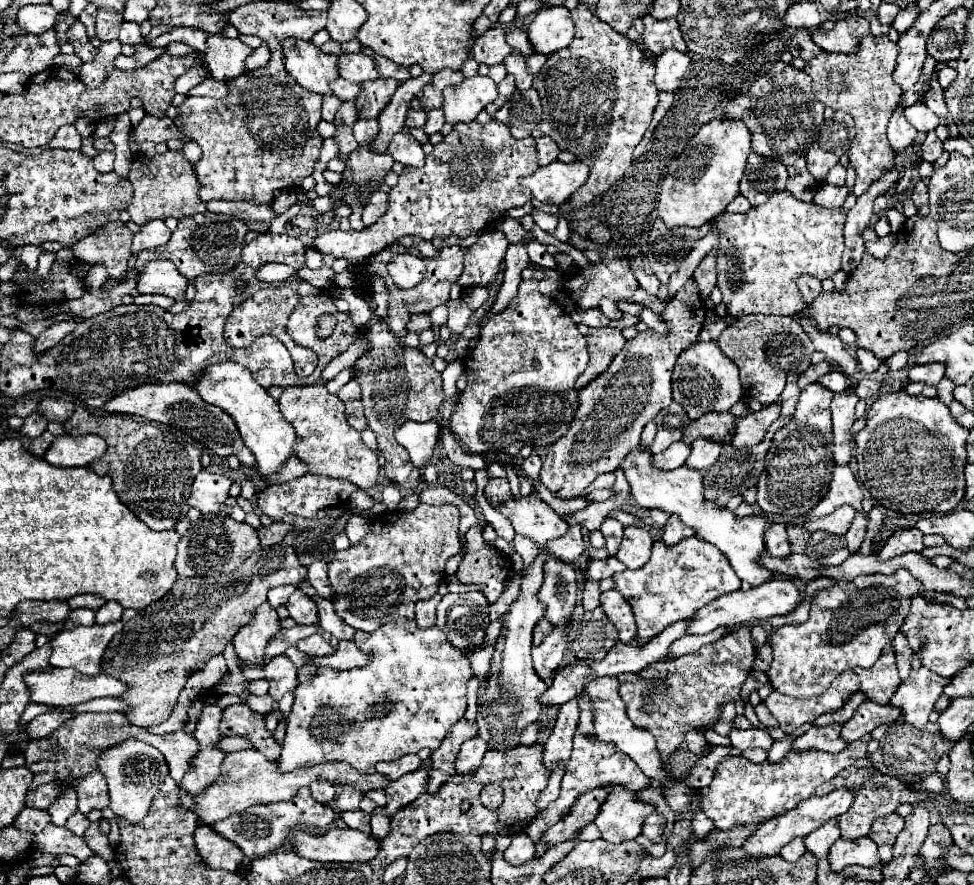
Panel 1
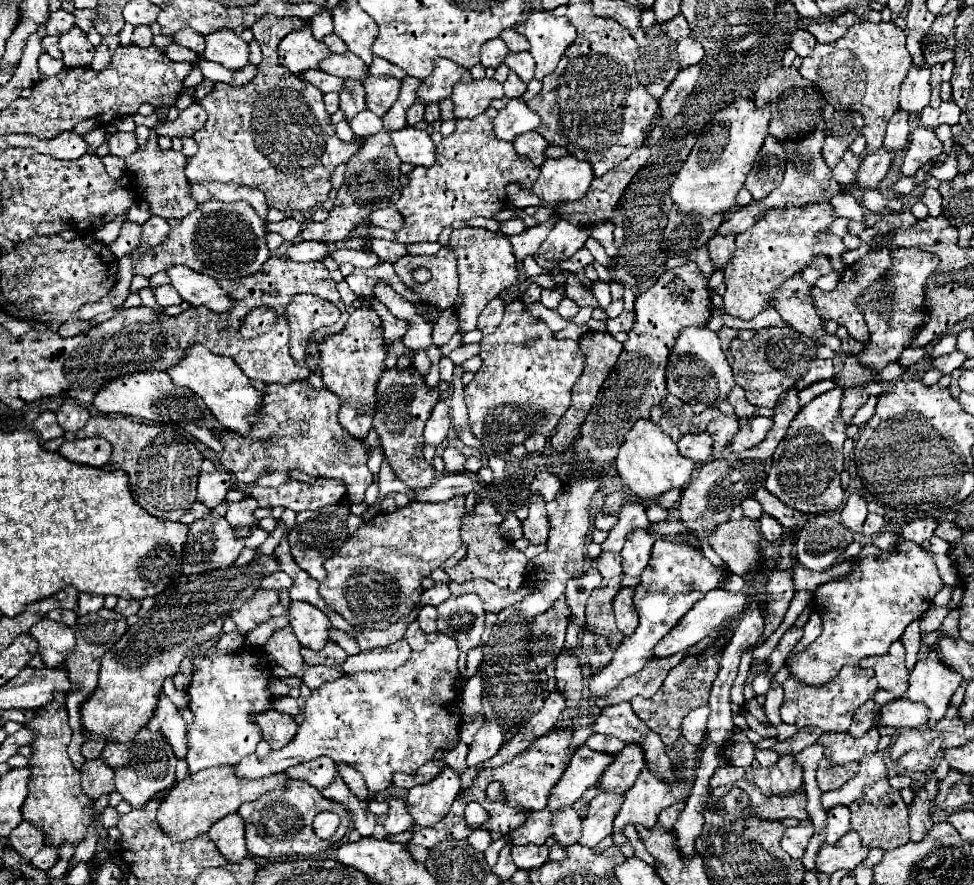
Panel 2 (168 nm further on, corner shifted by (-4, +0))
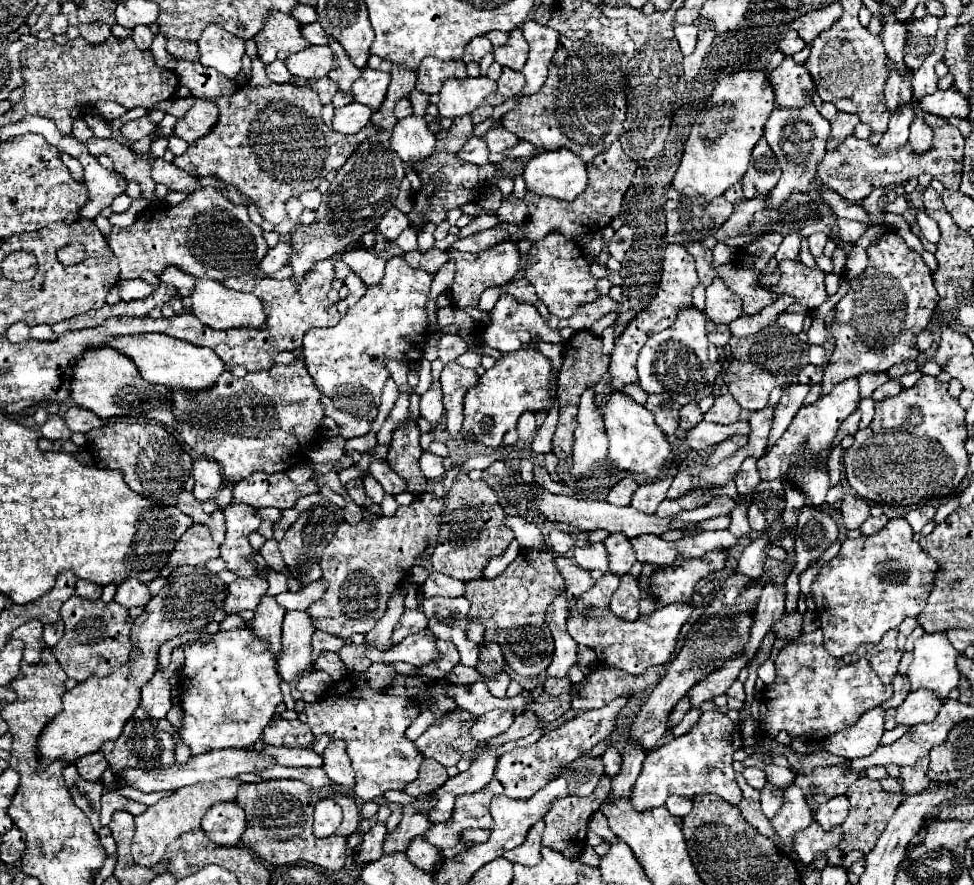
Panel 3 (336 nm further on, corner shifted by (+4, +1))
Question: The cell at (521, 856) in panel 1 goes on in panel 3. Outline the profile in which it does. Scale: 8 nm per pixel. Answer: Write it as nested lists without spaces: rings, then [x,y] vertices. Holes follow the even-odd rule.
[[[538,821],[532,825],[526,841],[512,849],[512,851],[506,851],[504,857],[512,863],[522,863],[522,865],[538,865],[538,861],[542,861],[542,855],[540,855],[540,847],[542,847],[542,833],[544,833],[544,821]]]

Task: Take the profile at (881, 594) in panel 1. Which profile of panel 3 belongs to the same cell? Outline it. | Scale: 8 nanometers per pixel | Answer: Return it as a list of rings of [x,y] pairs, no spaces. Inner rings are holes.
[[[890,519],[884,529],[868,537],[846,539],[840,553],[820,569],[810,587],[824,631],[824,649],[832,657],[844,657],[862,645],[878,645],[882,635],[896,629],[906,617],[920,615],[934,587],[936,569],[938,563],[914,543],[906,519]]]

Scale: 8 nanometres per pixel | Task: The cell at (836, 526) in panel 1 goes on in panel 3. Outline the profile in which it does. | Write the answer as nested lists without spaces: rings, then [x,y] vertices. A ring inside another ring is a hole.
[[[846,493],[840,505],[840,513],[842,513],[842,525],[846,529],[858,529],[862,521],[866,521],[866,517],[870,515],[870,505],[856,493]]]

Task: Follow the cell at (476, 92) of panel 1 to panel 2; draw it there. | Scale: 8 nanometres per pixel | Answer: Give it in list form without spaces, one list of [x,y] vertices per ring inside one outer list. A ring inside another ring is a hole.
[[[492,78],[472,80],[470,84],[456,84],[452,90],[454,116],[456,118],[476,118],[482,114],[494,98],[502,98],[502,84]]]

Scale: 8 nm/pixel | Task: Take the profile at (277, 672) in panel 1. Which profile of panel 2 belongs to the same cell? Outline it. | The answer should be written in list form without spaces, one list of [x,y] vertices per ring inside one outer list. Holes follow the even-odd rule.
[[[290,626],[274,630],[270,640],[264,644],[264,650],[274,658],[278,666],[288,670],[292,676],[298,676],[300,670],[304,668],[304,662],[300,656],[300,642],[290,630]]]

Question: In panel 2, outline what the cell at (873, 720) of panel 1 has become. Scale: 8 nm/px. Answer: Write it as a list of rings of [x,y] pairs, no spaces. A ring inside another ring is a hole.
[[[896,700],[886,706],[882,706],[880,712],[880,724],[888,724],[896,730],[902,728],[920,728],[924,726],[930,718],[930,710],[920,702],[910,702],[910,700]]]

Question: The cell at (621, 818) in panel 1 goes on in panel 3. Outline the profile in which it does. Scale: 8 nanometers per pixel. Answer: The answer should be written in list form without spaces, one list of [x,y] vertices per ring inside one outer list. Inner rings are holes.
[[[714,711],[702,713],[698,725],[690,733],[668,741],[656,751],[646,753],[646,759],[642,763],[642,773],[638,775],[630,795],[630,805],[636,811],[644,813],[648,809],[662,807],[670,795],[694,799],[698,795],[708,795],[708,793],[716,793],[728,803],[738,805],[742,795],[740,795],[740,787],[734,781],[732,755],[740,747],[742,747],[742,733],[738,725],[734,725],[724,713],[714,713]]]

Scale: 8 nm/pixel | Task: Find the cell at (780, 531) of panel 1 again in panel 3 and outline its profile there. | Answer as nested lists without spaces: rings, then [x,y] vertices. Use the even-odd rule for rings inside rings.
[[[754,503],[748,509],[748,521],[750,521],[752,531],[758,531],[758,533],[762,533],[764,527],[766,527],[766,517],[764,517],[764,513]]]

